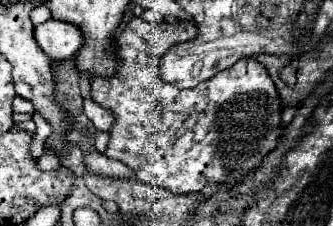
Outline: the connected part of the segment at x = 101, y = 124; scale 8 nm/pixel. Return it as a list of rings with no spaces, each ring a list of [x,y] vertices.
[[[85,100],[85,116],[93,122],[93,126],[97,128],[97,130],[109,130],[111,126],[113,126],[113,112],[111,110],[107,110],[107,108],[103,108],[103,106],[99,106],[97,102],[93,102],[93,100]]]

